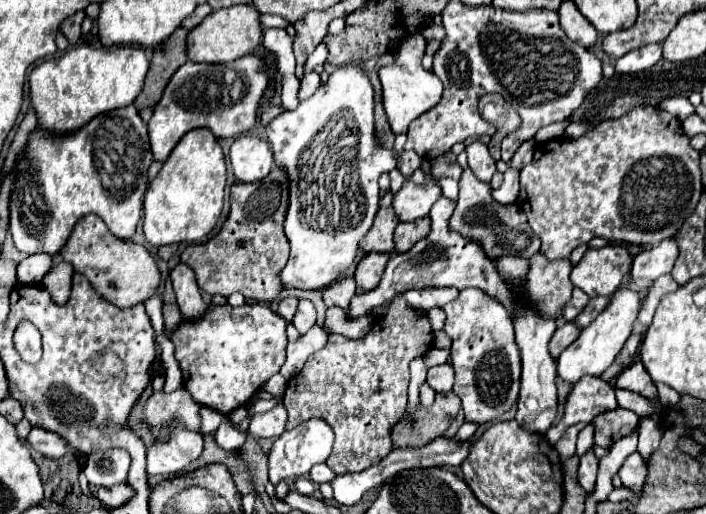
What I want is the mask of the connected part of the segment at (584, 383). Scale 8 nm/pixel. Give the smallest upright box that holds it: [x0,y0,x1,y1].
[546,375,618,445]

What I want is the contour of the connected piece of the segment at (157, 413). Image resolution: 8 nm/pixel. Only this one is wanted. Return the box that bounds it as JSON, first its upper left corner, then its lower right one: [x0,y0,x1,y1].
[144,387,200,431]

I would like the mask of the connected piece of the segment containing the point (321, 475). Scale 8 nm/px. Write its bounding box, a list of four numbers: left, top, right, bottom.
[310,463,336,483]

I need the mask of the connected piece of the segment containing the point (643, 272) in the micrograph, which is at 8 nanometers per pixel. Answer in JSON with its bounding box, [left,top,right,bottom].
[632,237,678,281]

